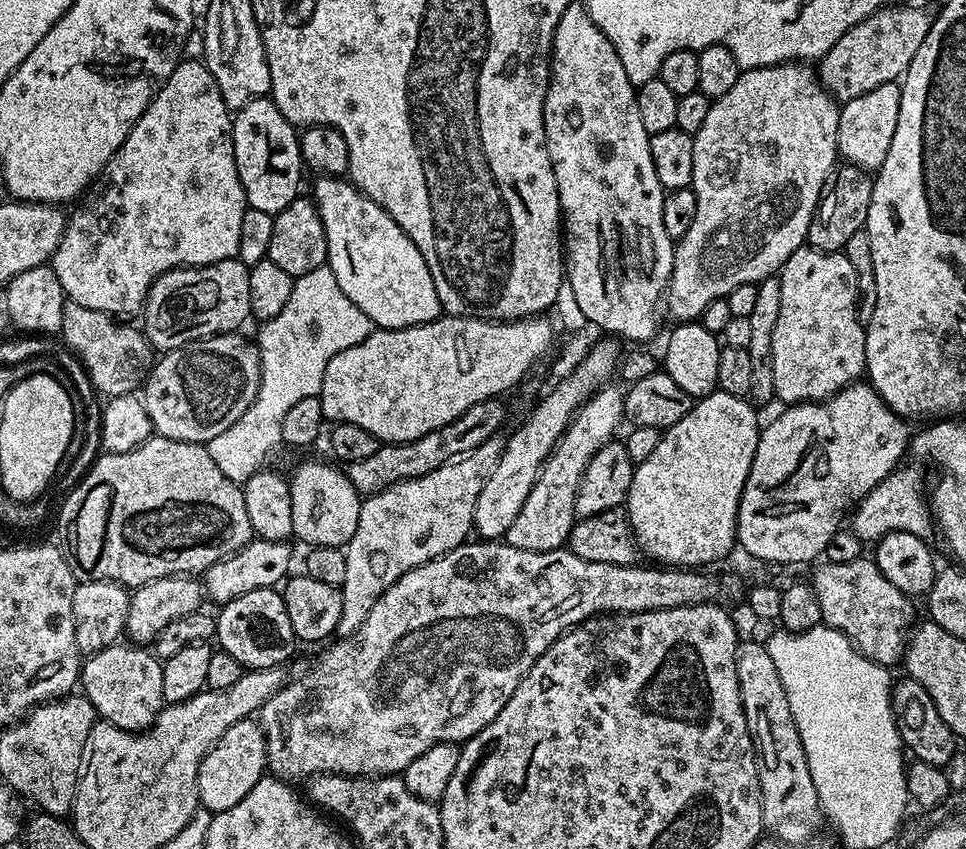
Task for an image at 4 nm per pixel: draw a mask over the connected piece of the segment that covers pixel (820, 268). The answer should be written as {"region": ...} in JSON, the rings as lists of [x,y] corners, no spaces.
{"region":[[[805,244],[781,265],[778,279],[782,286],[782,299],[772,347],[775,399],[785,400],[783,403],[788,406],[829,400],[836,392],[845,391],[851,380],[859,376],[861,379],[866,372],[866,328],[857,318],[857,275],[854,266],[841,251],[822,252]]]}

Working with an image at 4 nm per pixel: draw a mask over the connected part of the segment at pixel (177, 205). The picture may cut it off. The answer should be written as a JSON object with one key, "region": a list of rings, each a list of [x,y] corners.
{"region":[[[181,59],[176,69],[166,78],[166,82],[156,90],[152,101],[146,106],[146,110],[138,118],[138,122],[130,130],[130,134],[122,142],[114,155],[108,159],[108,164],[100,173],[98,179],[83,193],[79,201],[80,208],[76,208],[67,217],[64,233],[56,247],[50,265],[54,274],[58,276],[64,295],[68,300],[78,302],[78,306],[86,306],[90,310],[106,312],[113,318],[132,318],[144,307],[144,301],[148,299],[148,291],[152,289],[152,283],[159,276],[171,272],[173,268],[201,268],[207,264],[217,264],[223,260],[233,259],[239,250],[241,237],[241,225],[246,201],[244,199],[244,187],[238,178],[238,166],[234,158],[234,142],[232,141],[233,113],[222,102],[222,94],[218,90],[218,82],[214,82],[214,74],[205,66],[203,59]]]}

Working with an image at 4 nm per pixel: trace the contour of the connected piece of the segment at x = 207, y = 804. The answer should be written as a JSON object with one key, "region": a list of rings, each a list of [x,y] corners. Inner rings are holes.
{"region":[[[255,719],[239,720],[218,738],[218,742],[202,758],[196,775],[196,798],[199,807],[215,814],[230,809],[246,798],[265,775],[268,755],[264,731]]]}

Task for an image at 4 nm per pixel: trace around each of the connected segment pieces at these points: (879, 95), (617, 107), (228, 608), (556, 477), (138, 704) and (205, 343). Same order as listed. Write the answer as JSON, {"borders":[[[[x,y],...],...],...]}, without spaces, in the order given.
{"borders":[[[[893,82],[880,85],[853,100],[843,101],[838,122],[836,146],[839,155],[849,164],[865,170],[879,170],[886,162],[890,141],[894,138],[894,126],[898,126],[900,84]]],[[[569,2],[552,39],[548,89],[544,103],[544,143],[550,154],[550,162],[554,166],[554,176],[558,182],[562,243],[566,249],[566,283],[574,290],[578,306],[582,309],[582,314],[586,314],[589,325],[597,324],[604,334],[611,334],[621,341],[648,340],[655,334],[656,307],[659,304],[661,307],[668,290],[674,251],[674,240],[668,236],[662,220],[662,206],[666,189],[658,182],[658,174],[654,174],[654,158],[650,158],[650,142],[648,141],[650,133],[646,130],[646,126],[642,126],[642,118],[638,115],[636,90],[637,85],[634,83],[633,77],[626,74],[626,70],[622,66],[622,58],[618,58],[618,50],[614,50],[614,46],[608,41],[606,34],[602,34],[602,30],[598,30],[598,26],[590,18],[583,3]]],[[[263,588],[262,590],[250,591],[241,598],[232,599],[219,609],[216,617],[215,639],[217,645],[221,648],[221,651],[230,654],[232,658],[237,658],[245,669],[251,671],[281,667],[286,663],[284,661],[291,656],[294,644],[297,645],[298,642],[294,635],[292,623],[290,623],[284,597],[277,589]]],[[[603,386],[597,389],[572,417],[571,424],[556,443],[556,448],[548,456],[539,478],[534,482],[530,498],[522,502],[522,510],[518,510],[514,526],[510,526],[506,537],[510,546],[518,546],[518,550],[549,552],[567,545],[572,525],[578,519],[575,512],[575,495],[578,494],[579,483],[582,482],[588,463],[604,444],[617,435],[616,427],[625,419],[625,393],[612,387]]],[[[117,642],[100,649],[99,652],[91,653],[83,661],[78,684],[83,695],[87,696],[89,702],[94,706],[99,719],[109,720],[114,726],[127,732],[142,732],[156,723],[158,714],[166,706],[162,694],[163,669],[163,663],[147,647],[137,646],[131,642]]],[[[224,332],[221,336],[207,336],[205,340],[195,340],[172,352],[165,352],[153,363],[142,388],[142,401],[155,435],[178,442],[207,445],[208,441],[218,438],[222,430],[234,426],[246,410],[250,410],[260,385],[260,349],[251,339],[240,335]]]]}

